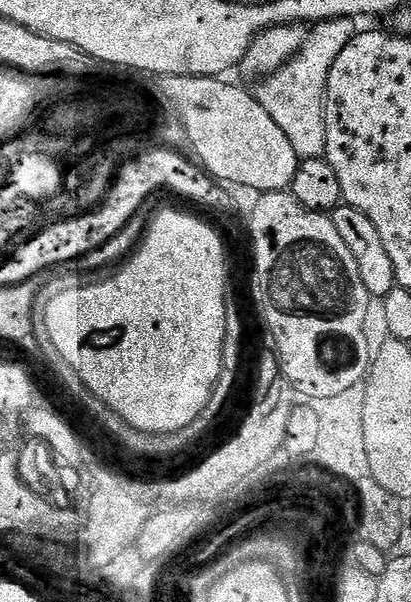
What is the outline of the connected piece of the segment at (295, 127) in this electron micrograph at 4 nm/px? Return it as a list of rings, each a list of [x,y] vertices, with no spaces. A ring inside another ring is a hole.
[[[336,19],[316,24],[310,30],[307,41],[291,61],[258,82],[254,90],[255,97],[261,107],[269,111],[270,118],[285,131],[289,143],[299,158],[304,161],[314,157],[323,157],[325,147],[325,111],[323,104],[327,102],[327,80],[329,71],[333,71],[333,63],[337,63],[337,55],[345,47],[349,47],[357,32],[356,22],[351,19]]]

